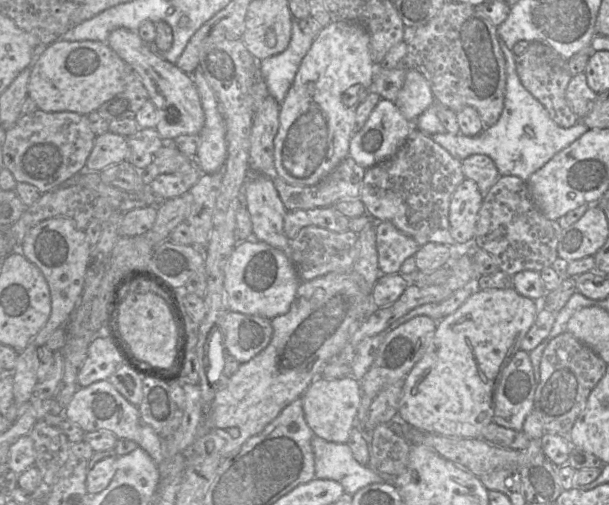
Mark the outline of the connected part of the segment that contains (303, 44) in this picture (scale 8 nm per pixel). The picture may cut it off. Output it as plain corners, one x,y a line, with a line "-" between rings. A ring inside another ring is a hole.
293,17
288,47
277,55
258,61
269,95
273,96
278,104
283,102
313,40
314,38
300,29
297,19

